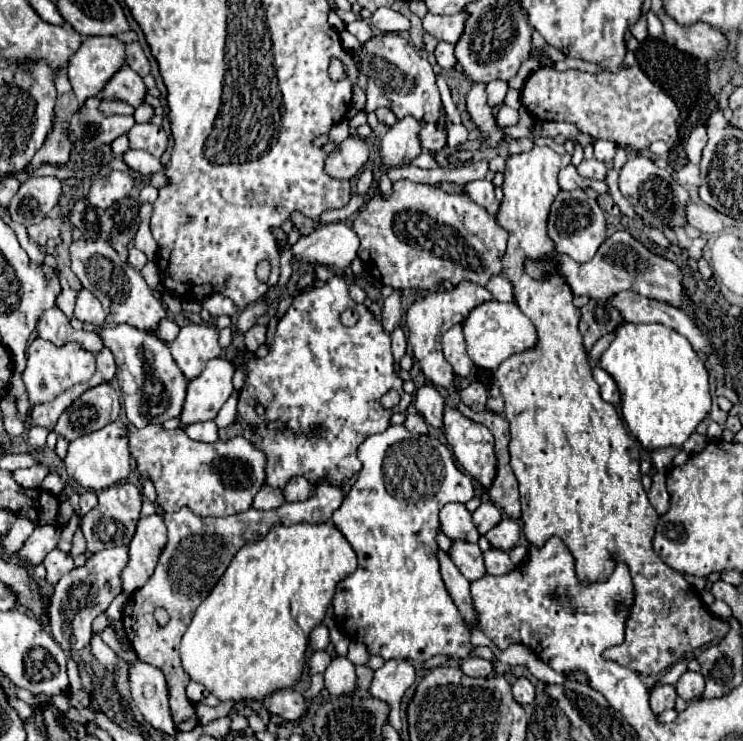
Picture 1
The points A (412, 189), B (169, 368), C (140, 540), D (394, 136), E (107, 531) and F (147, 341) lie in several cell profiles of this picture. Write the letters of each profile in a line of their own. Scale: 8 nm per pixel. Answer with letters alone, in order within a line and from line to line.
A
B F
C
D
E

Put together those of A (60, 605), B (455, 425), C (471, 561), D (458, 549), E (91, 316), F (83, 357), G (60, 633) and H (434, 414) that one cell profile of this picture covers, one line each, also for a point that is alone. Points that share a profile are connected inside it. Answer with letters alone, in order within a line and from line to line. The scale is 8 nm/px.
A G
B
C D
E
F
H

